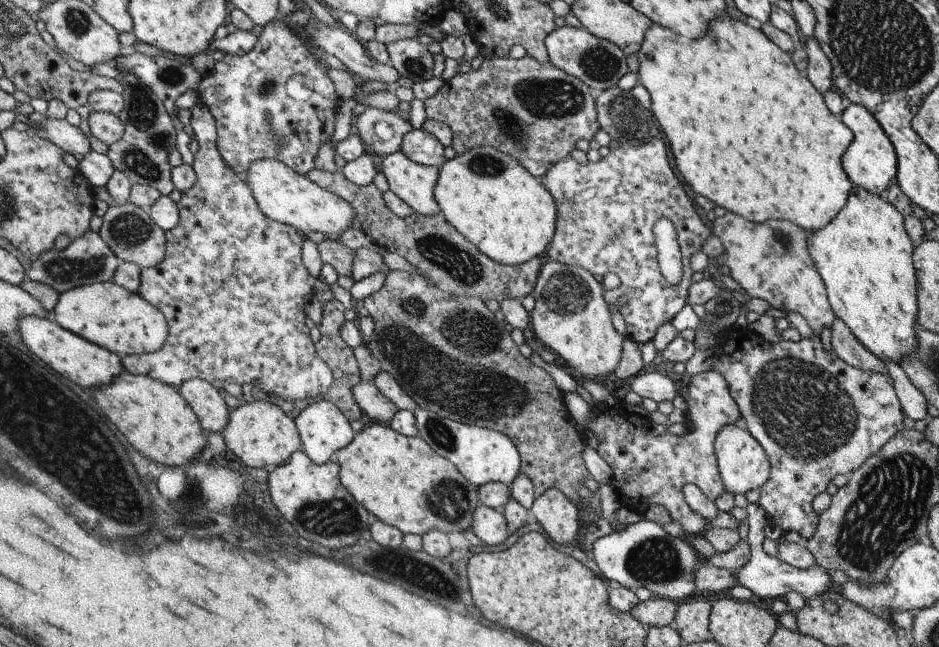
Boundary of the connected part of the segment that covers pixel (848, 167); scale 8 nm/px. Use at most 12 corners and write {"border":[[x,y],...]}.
{"border":[[850,104],[842,167],[853,186],[885,197],[895,149],[874,116]]}

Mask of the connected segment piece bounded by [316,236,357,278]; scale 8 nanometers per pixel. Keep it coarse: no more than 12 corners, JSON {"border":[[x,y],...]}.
{"border":[[329,236],[316,244],[323,264],[353,277],[357,252]]}

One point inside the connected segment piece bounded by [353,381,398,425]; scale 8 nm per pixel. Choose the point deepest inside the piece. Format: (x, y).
(378, 409)

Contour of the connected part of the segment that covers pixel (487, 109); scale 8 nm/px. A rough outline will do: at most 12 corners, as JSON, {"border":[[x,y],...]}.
{"border":[[484,58],[424,101],[457,155],[540,178],[600,126],[582,80]]}

